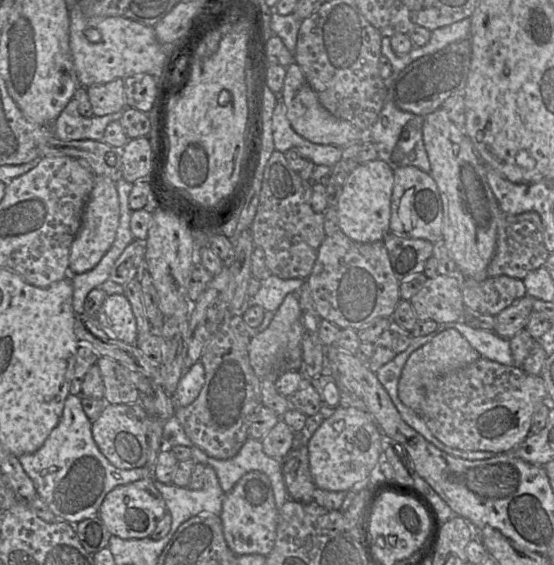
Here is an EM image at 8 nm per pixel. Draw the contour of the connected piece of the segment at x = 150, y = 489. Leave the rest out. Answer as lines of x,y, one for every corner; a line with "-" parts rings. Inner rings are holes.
149,477
118,485
108,492
99,507
98,517
111,535
122,539
140,539
151,535
166,512
165,501

